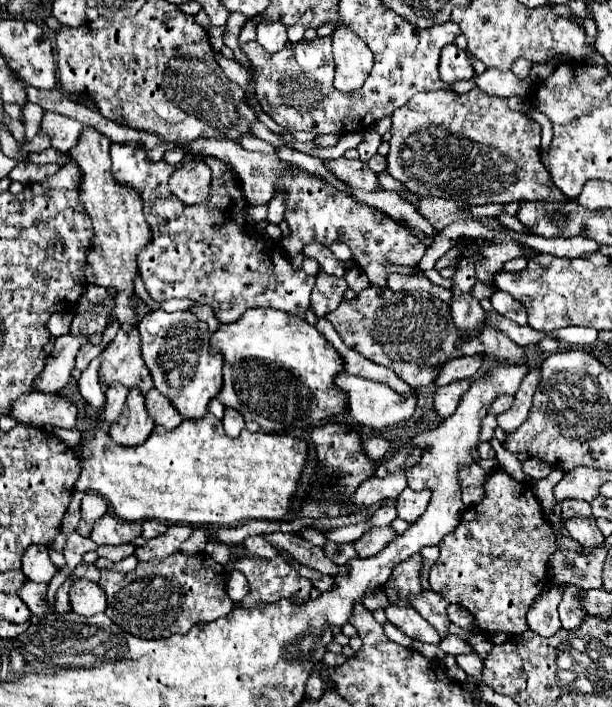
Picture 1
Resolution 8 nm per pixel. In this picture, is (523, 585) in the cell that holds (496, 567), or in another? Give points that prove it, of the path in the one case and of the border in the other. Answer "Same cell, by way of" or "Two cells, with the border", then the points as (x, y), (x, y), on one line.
Same cell, by way of (525, 578)

